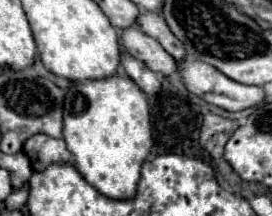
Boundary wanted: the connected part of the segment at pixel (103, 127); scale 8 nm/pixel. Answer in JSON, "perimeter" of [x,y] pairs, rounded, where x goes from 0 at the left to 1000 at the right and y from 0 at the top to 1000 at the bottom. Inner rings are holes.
{"perimeter":[[[412,347],[397,366],[272,384],[243,421],[243,468],[235,468],[235,653],[250,699],[272,718],[272,764],[287,773],[287,792],[301,792],[301,819],[338,866],[353,866],[375,903],[404,921],[493,921],[515,838],[522,755],[537,745],[537,727],[566,681],[537,440],[478,356]]]}

